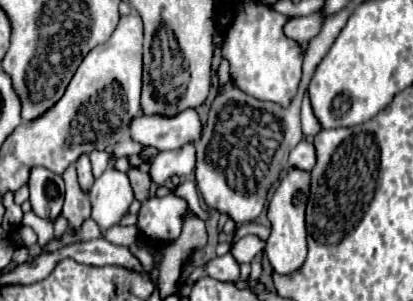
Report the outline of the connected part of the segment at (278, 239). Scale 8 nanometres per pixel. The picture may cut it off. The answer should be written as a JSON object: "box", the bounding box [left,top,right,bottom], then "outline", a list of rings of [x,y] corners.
{"box":[265,170,309,276],"outline":[[[289,170],[287,176],[281,180],[273,200],[269,204],[269,220],[271,220],[271,236],[265,246],[265,254],[277,274],[289,276],[303,266],[307,256],[307,242],[305,242],[305,204],[309,198],[309,174],[303,170]]]}

